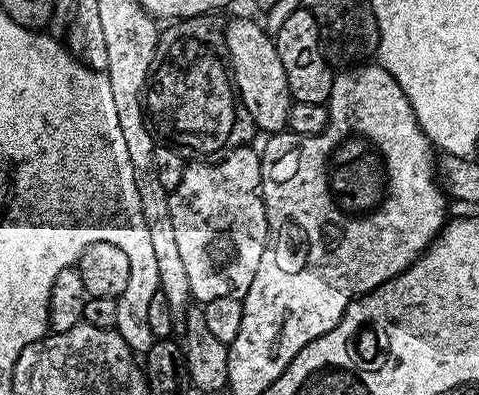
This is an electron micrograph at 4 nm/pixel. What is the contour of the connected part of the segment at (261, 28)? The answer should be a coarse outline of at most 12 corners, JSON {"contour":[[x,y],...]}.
{"contour":[[240,17],[223,30],[241,105],[261,134],[294,102],[273,34]]}

